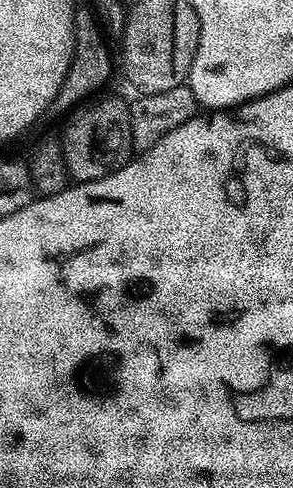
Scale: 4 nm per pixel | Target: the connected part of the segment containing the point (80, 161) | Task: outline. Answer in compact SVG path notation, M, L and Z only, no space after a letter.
M118 97L97 101L93 102L95 105L91 109L79 108L69 118L71 121L66 125L66 134L61 134L60 137L66 151L66 164L70 167L71 178L78 183L95 181L113 170L121 169L135 152L127 102L122 102Z

